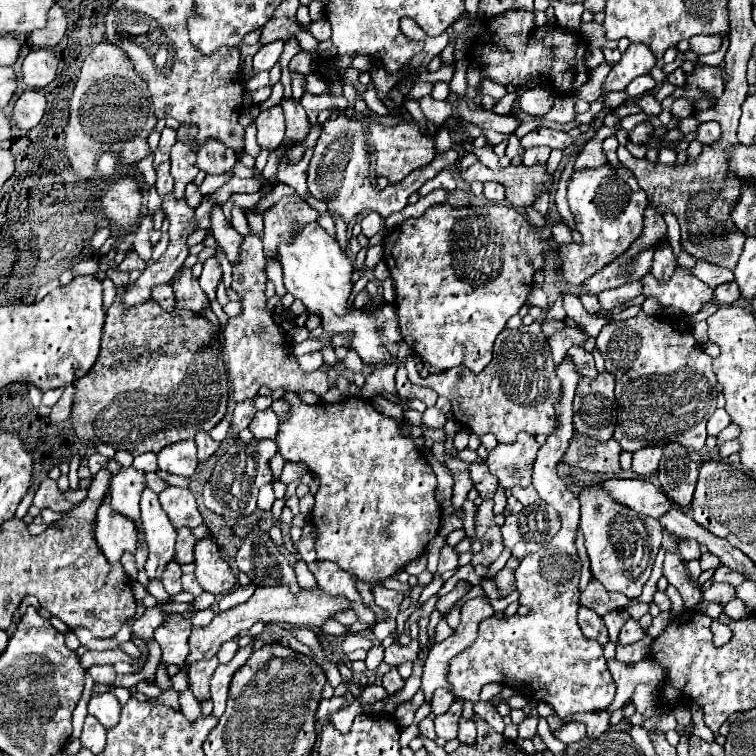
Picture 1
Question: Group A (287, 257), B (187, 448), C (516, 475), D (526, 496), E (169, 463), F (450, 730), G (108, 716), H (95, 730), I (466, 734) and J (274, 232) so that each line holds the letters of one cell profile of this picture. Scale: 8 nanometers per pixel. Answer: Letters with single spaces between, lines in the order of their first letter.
A
B E
C
D
F
G
H
I
J

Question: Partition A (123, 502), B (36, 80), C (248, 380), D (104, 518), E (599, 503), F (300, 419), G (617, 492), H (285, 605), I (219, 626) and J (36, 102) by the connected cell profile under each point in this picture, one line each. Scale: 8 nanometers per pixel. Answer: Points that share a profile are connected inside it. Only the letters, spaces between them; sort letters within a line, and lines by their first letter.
A
B
C
D
E
F
G
H I
J

